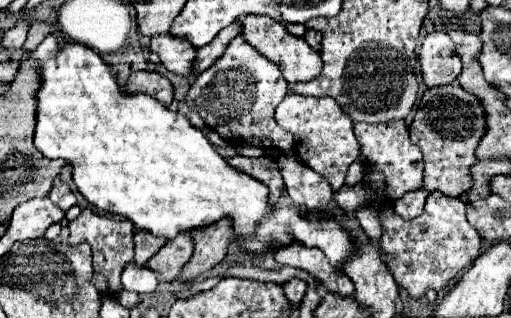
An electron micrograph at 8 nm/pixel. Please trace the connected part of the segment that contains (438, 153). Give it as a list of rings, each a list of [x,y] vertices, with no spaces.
[[[458,84],[430,88],[422,94],[416,116],[410,124],[410,140],[424,154],[424,186],[426,192],[442,192],[458,198],[472,188],[470,168],[478,162],[476,148],[486,134],[486,112],[482,102]]]

